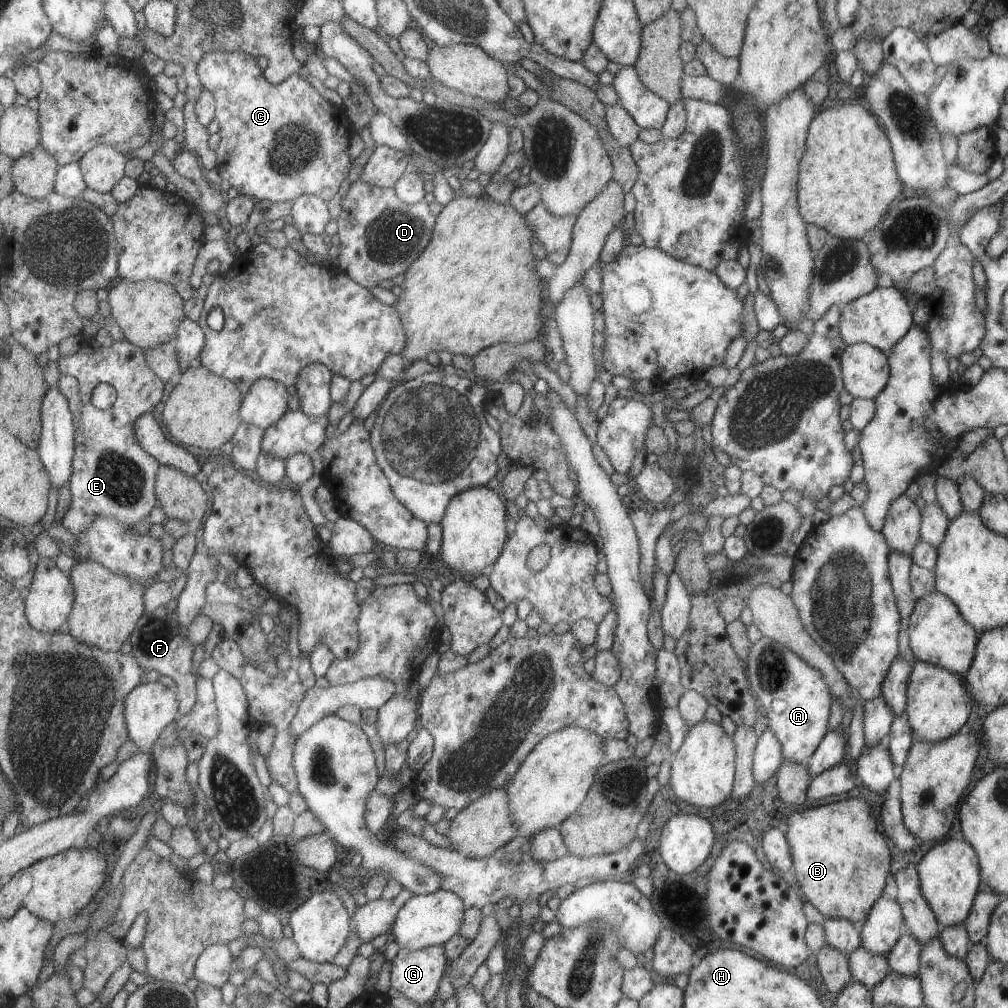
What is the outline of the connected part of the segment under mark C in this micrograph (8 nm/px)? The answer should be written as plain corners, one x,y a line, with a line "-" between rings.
246,50
211,52
199,64
198,74
205,88
215,94
221,138
216,149
216,170
222,179
229,181
240,195
251,196
257,202
267,199
293,203
305,194
319,196
327,202
335,198
354,162
351,142
355,142
356,131
345,108
332,105
299,74
291,74
282,84
271,83
269,72
263,72
257,58

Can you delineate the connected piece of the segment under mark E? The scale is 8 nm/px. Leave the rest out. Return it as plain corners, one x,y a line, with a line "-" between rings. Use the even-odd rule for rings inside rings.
84,338
80,349
72,356
63,356
57,363
62,375
73,376
79,380
81,386
81,398
83,398
83,412
81,412
81,428
76,433
76,456
74,458
74,477
71,478
70,492
72,503
63,518
64,527
74,536
83,536
99,518
117,518
123,526
133,526
139,523
141,518
149,517
149,513
155,508
157,497
156,482
162,464
157,458
149,454
135,436
135,421
143,414
149,413
154,406
163,400
165,382
159,378
147,361
147,354
139,346
128,339
115,341
111,346
103,347
93,339
-
107,383
114,387
118,399
107,410
99,410
93,406
91,396
93,389
99,384

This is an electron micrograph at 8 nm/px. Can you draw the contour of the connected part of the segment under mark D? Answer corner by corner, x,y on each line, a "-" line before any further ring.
358,179
341,200
342,212
337,219
340,239
338,267
367,290
381,280
404,274
423,253
431,239
435,216
425,201
406,204
394,194
394,188
369,186

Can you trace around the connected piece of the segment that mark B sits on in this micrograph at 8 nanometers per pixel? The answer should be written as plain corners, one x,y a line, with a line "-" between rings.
847,798
841,802
797,810
787,818
784,836
790,849
794,877
805,899
824,919
847,919
854,925
863,924
875,900
883,893
889,872
891,854
883,836
877,832
877,822
863,798

